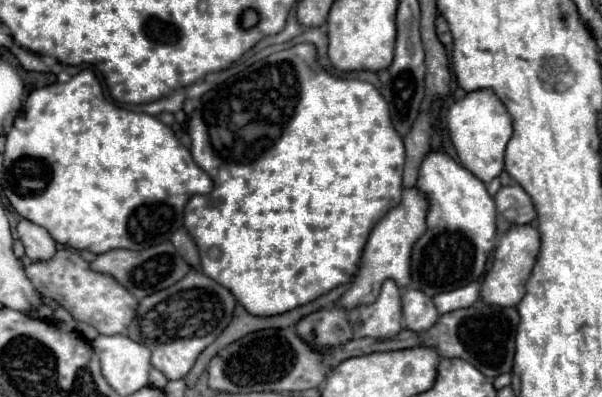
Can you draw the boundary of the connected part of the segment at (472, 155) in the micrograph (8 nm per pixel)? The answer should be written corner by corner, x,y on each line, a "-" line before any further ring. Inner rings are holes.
491,90
469,92
463,100
453,102
447,112
447,130
457,150
459,162
479,180
489,184
493,178
497,178
503,172
505,146
513,136
513,126
505,106

